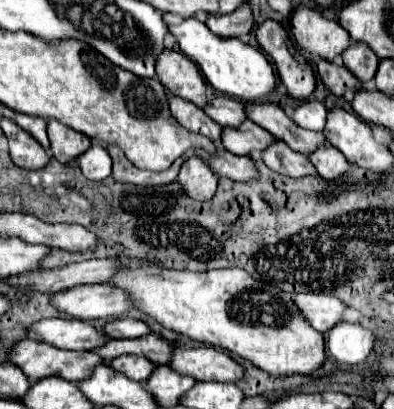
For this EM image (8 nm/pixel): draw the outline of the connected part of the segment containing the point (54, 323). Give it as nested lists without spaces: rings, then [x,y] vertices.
[[[47,318],[29,326],[27,332],[35,332],[43,342],[61,350],[91,350],[107,342],[101,330],[83,320],[73,318]]]

